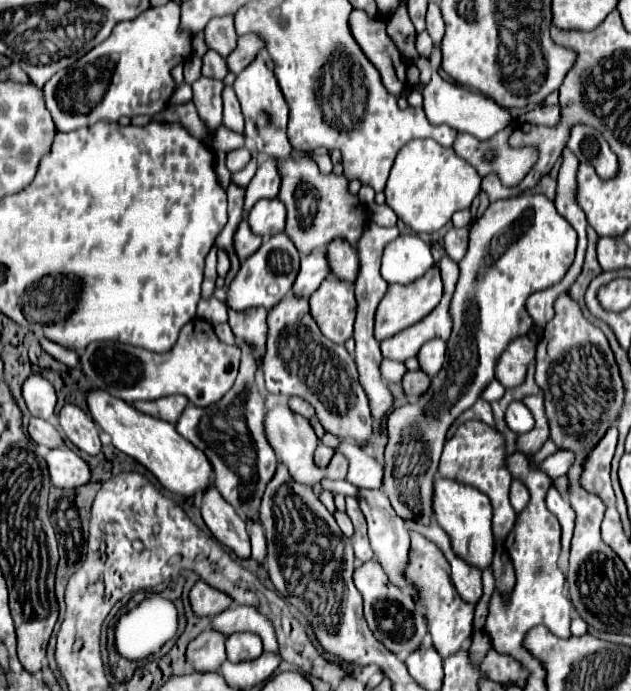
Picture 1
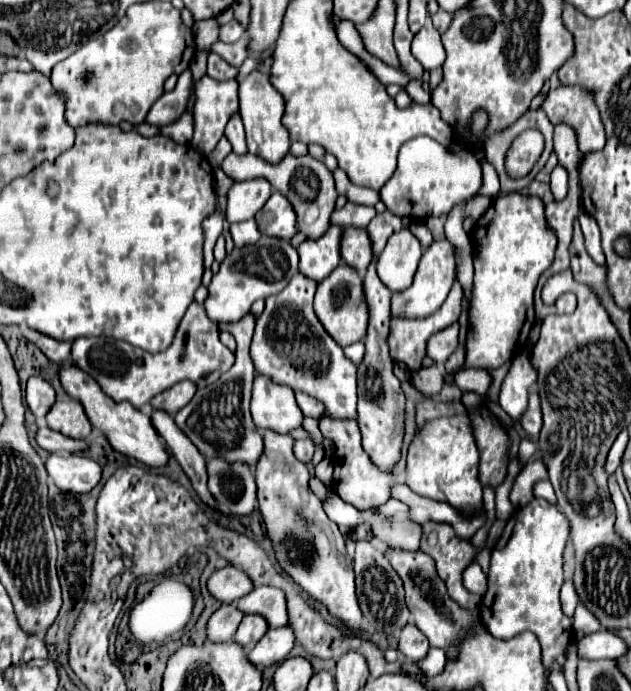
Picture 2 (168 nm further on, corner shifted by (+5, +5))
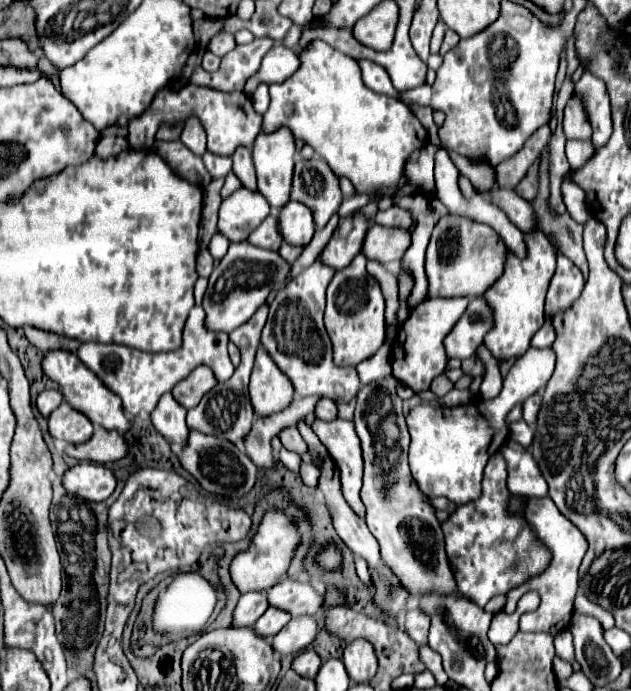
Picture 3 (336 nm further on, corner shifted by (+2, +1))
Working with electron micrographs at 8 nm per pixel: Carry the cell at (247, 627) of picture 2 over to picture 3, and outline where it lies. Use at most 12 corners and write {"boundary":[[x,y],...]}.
{"boundary":[[267,608],[255,622],[261,636],[273,638],[291,614],[281,608]]}

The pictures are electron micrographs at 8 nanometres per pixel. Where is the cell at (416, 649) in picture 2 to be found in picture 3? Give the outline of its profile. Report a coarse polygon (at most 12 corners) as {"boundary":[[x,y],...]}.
{"boundary":[[419,606],[407,612],[405,626],[411,640],[427,644],[429,614]]}

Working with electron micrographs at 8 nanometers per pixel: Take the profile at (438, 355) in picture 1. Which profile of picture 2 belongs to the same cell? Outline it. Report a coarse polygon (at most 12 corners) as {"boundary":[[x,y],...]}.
{"boundary":[[458,324],[428,340],[428,356],[442,366],[458,348]]}

